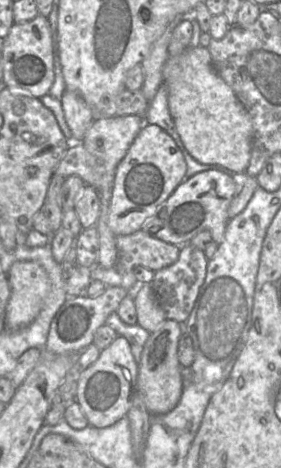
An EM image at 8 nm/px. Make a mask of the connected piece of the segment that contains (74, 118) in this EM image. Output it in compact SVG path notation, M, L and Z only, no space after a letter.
M66 91L60 99L65 122L71 132L71 141L81 142L86 130L94 120L94 112L75 92Z

